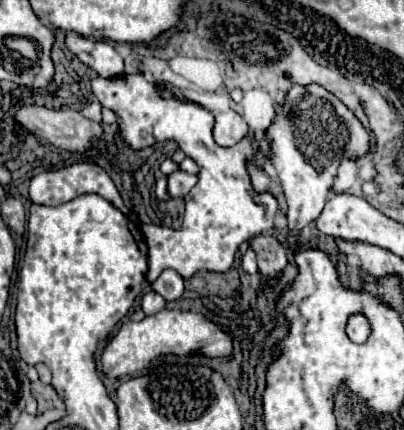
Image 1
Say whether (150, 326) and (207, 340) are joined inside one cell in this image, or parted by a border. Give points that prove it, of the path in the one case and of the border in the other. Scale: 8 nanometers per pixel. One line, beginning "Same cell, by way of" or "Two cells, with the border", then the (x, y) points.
Same cell, by way of (206, 341)

